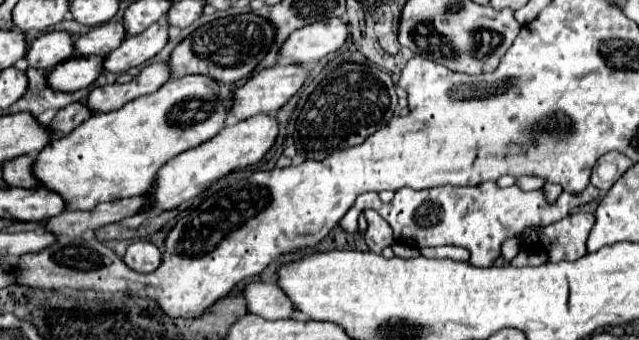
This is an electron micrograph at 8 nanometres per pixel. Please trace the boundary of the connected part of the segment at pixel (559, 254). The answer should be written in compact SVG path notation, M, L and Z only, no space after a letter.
M573 213L561 221L545 227L529 227L525 233L535 229L541 239L541 247L547 251L549 261L575 261L587 253L587 237L595 225L593 213Z

